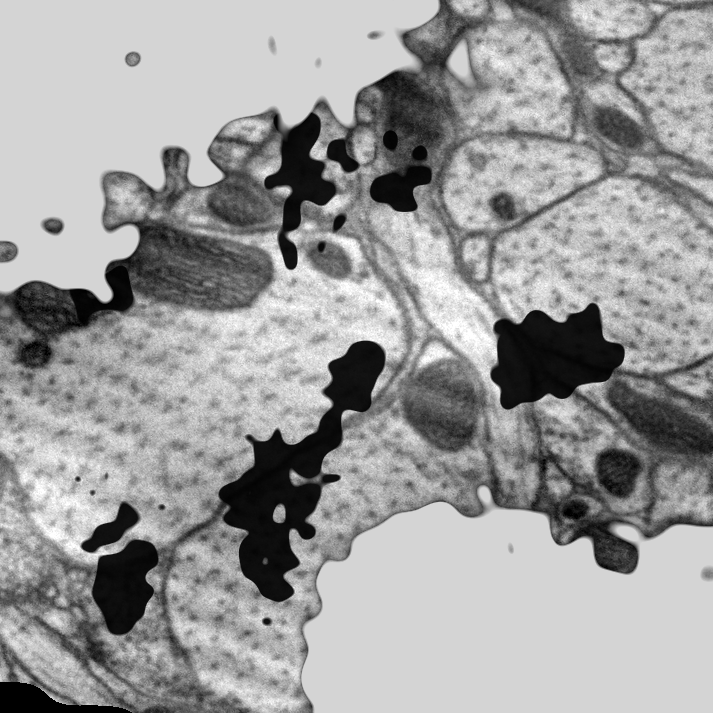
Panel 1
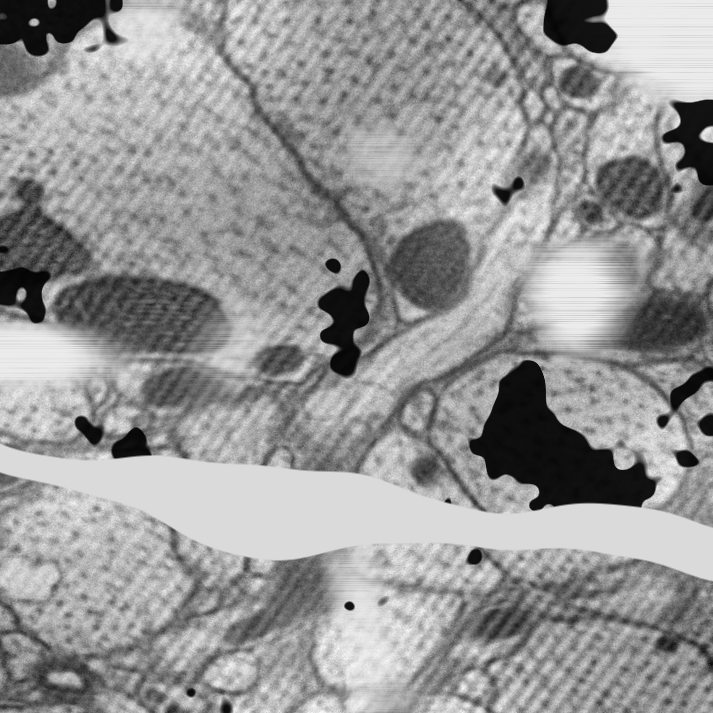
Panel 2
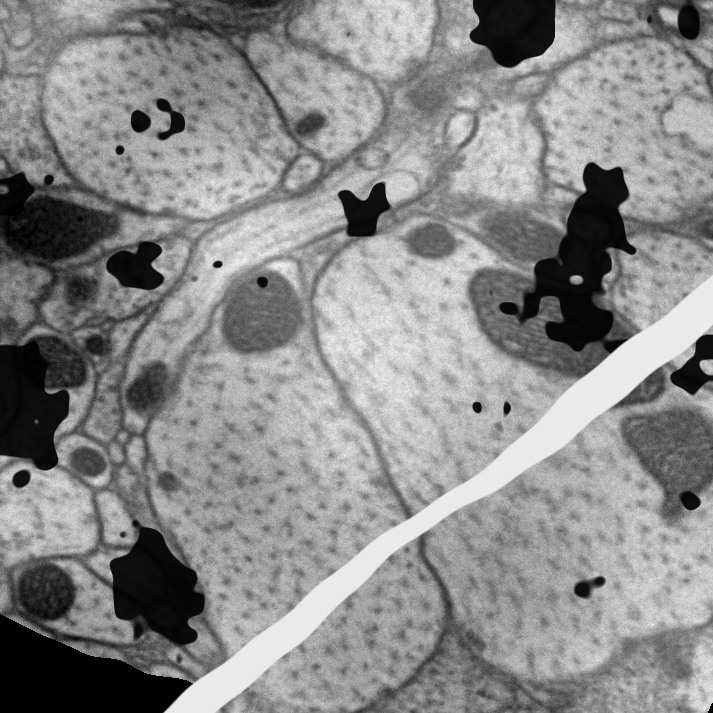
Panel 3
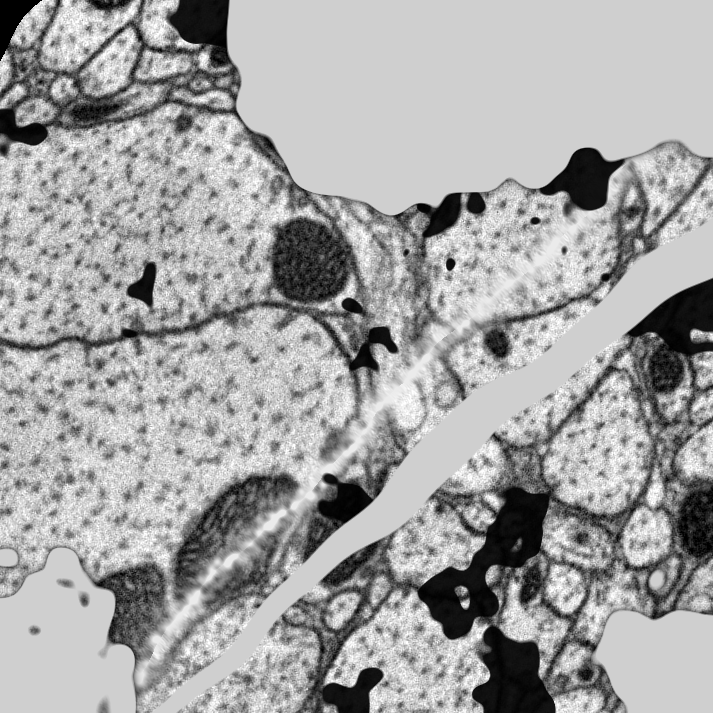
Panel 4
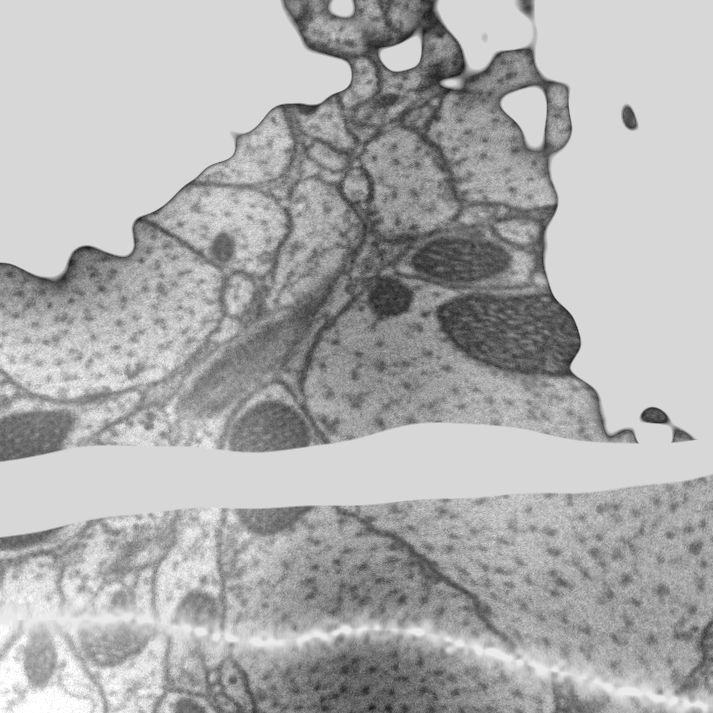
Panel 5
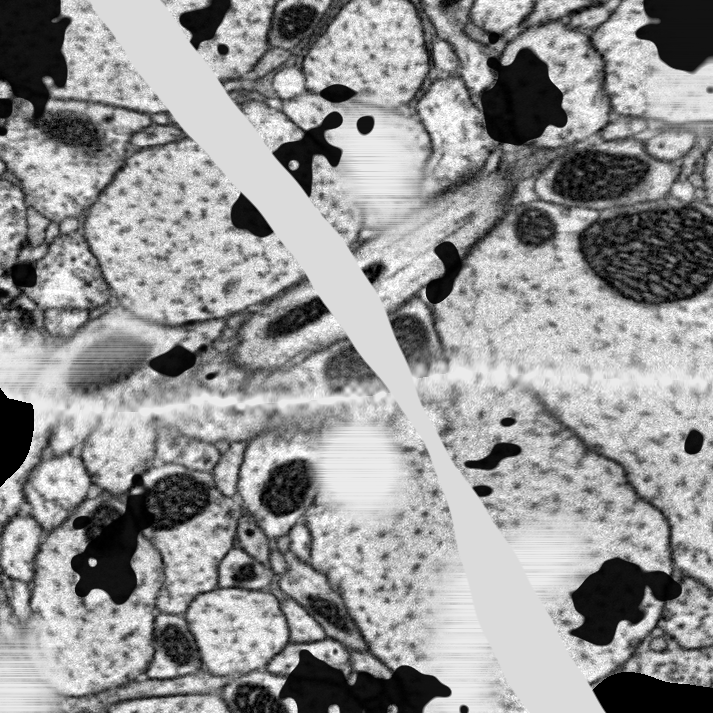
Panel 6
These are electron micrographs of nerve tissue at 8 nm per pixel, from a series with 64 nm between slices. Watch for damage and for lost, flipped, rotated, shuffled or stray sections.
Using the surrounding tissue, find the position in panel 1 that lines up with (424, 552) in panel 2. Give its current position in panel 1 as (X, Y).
(519, 176)

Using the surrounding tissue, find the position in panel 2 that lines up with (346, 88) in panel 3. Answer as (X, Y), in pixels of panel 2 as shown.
(389, 562)

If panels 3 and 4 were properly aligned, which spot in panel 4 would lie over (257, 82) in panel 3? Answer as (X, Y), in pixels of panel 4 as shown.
(557, 303)

